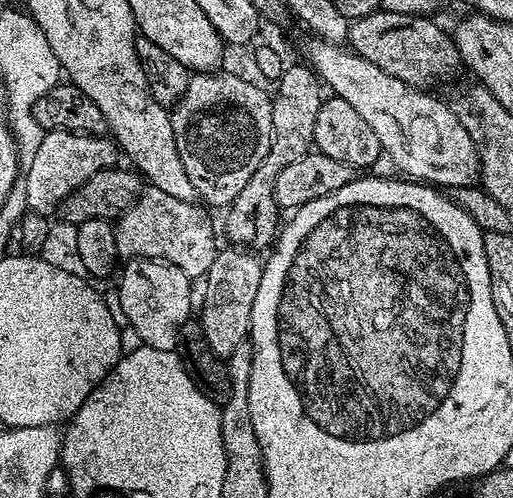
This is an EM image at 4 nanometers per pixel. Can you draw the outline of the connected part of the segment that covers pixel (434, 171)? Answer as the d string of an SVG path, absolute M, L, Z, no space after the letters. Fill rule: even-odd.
M352 50L315 52L309 60L315 72L331 87L334 95L345 98L369 127L377 134L379 147L391 155L400 173L444 189L466 188L476 183L479 176L479 155L473 138L446 103L426 91L413 88L387 74L373 62ZM345 51L345 52L341 52ZM444 184L444 185L443 185Z

